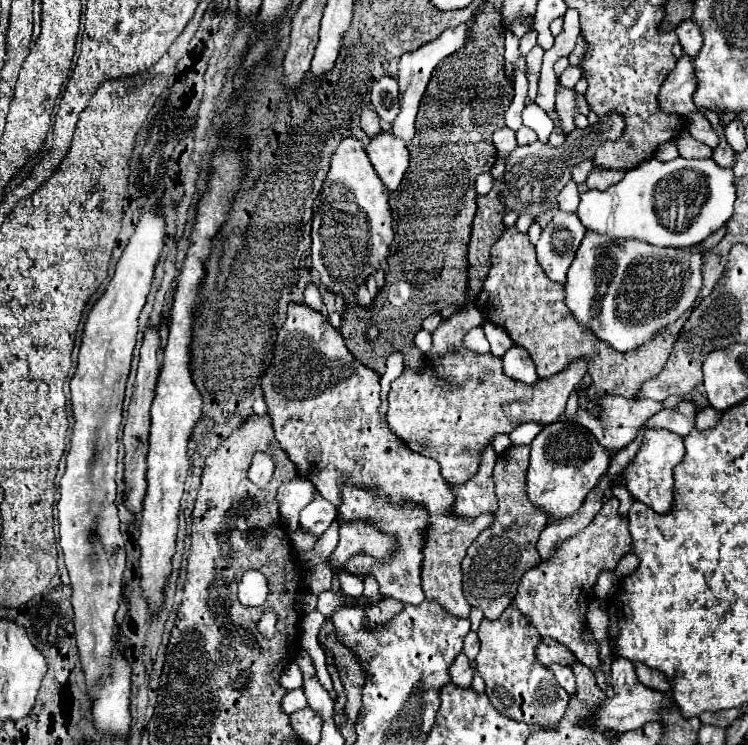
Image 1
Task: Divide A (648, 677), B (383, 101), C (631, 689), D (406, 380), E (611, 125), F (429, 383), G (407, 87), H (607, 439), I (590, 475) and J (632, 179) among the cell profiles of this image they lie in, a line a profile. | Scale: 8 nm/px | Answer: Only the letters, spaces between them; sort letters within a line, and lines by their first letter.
A
B
C
D F
E
G
H
I
J

